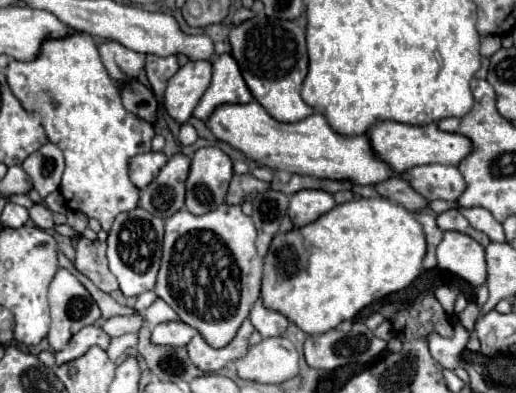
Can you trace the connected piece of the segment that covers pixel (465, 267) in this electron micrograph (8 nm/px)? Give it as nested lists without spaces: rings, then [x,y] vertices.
[[[447,231],[437,247],[437,261],[441,269],[459,275],[473,287],[483,285],[487,279],[485,249],[465,233]]]

